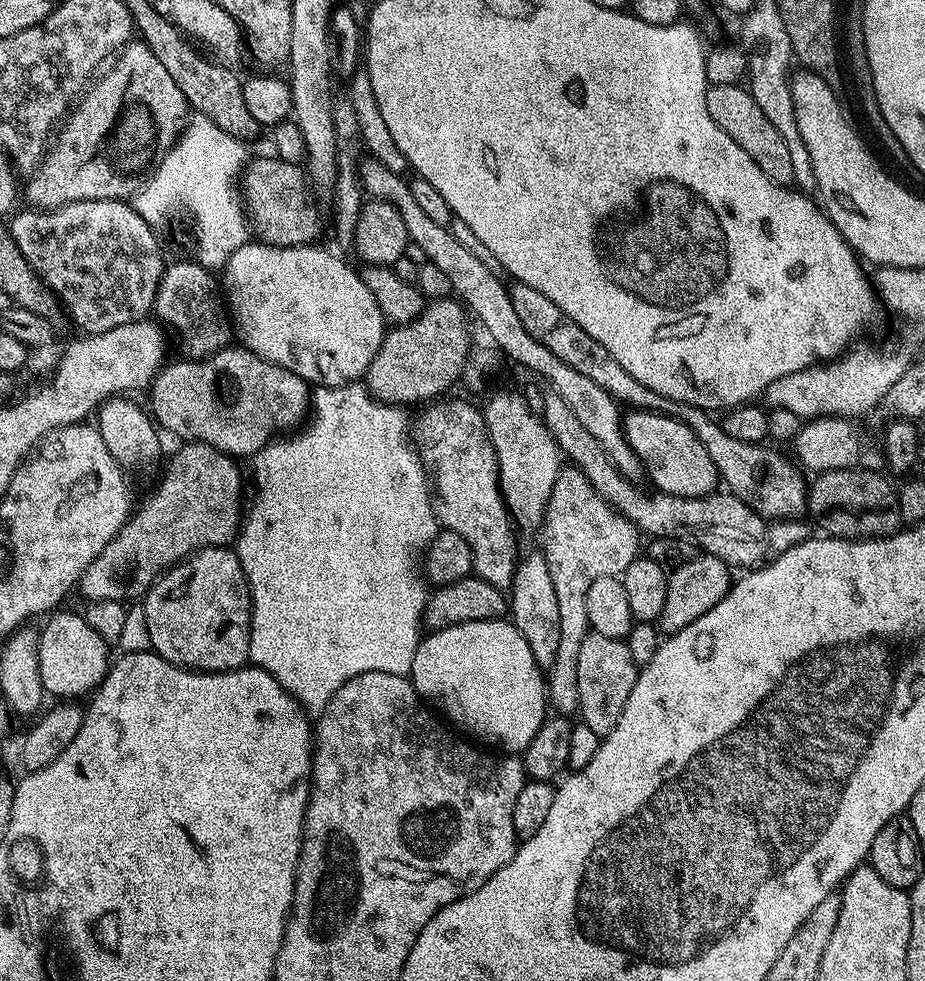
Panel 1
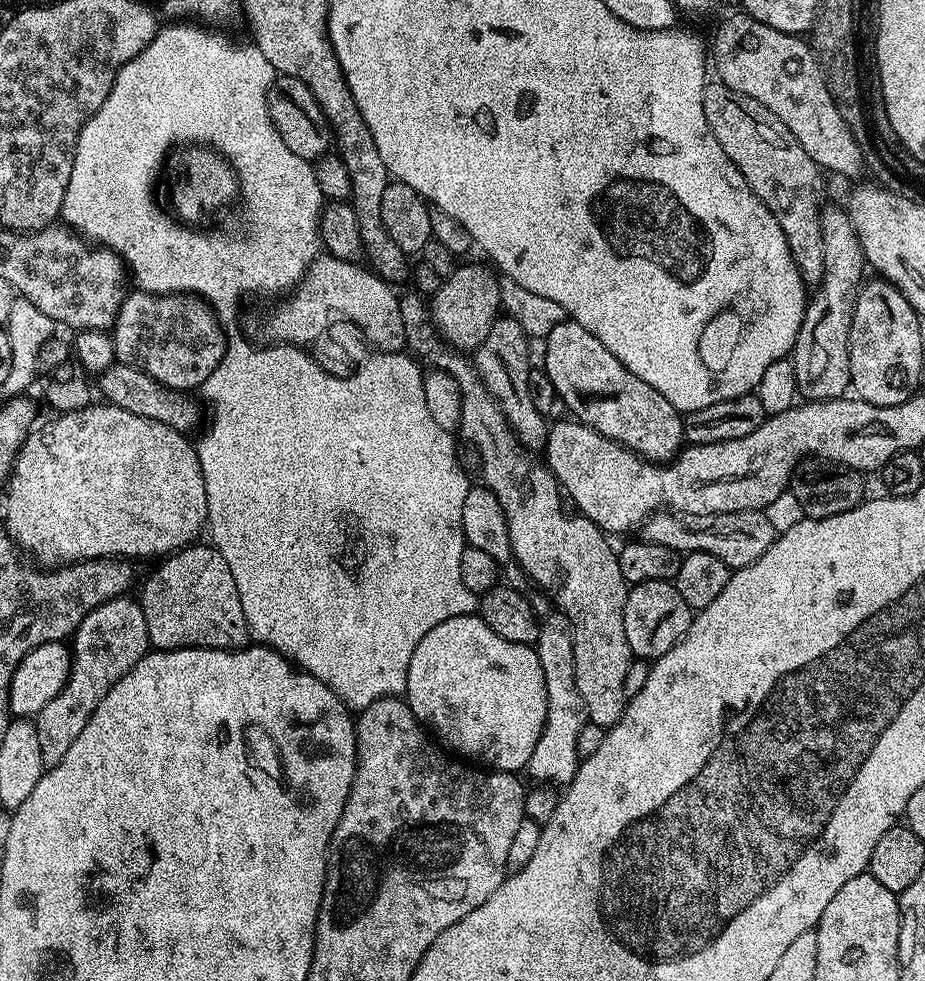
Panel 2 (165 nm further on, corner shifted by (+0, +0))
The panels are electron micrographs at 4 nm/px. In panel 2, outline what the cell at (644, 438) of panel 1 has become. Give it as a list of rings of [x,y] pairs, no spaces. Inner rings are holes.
[[[565,318],[550,330],[542,347],[542,369],[553,383],[559,403],[564,403],[580,423],[656,466],[667,465],[681,455],[686,444],[682,413],[670,406],[650,382],[642,382],[638,374],[630,374],[590,330]]]

